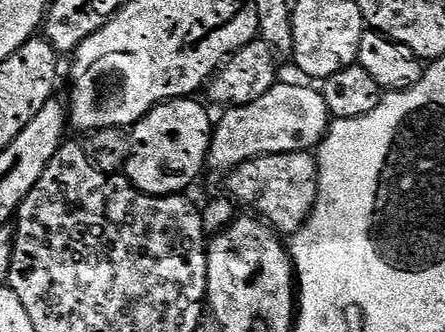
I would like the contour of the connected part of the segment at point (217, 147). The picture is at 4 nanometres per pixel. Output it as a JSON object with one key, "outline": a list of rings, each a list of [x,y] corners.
{"outline":[[[270,84],[269,90],[246,105],[224,110],[209,144],[208,168],[231,171],[252,157],[265,153],[299,153],[316,150],[329,132],[331,114],[320,88],[309,85]]]}

